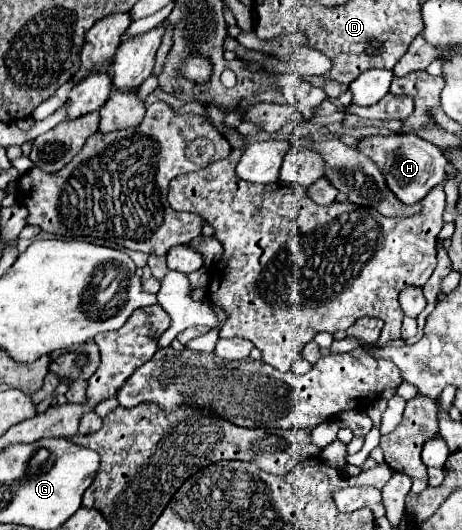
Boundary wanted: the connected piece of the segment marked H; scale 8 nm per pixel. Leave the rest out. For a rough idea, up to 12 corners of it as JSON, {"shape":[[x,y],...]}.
{"shape":[[413,133],[359,139],[405,205],[445,179],[439,147]]}

